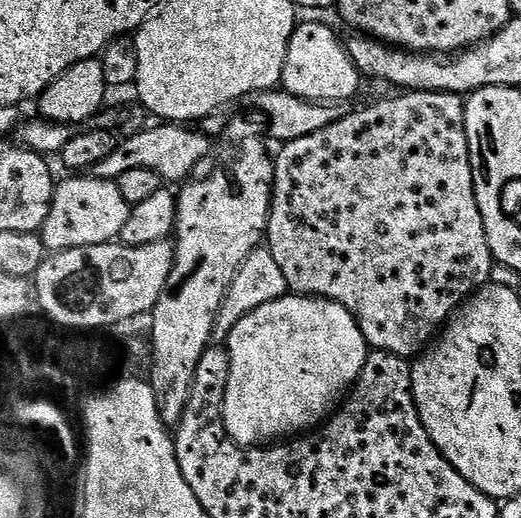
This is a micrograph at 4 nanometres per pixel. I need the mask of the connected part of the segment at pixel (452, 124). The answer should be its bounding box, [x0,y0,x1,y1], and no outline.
[266,91,494,358]

